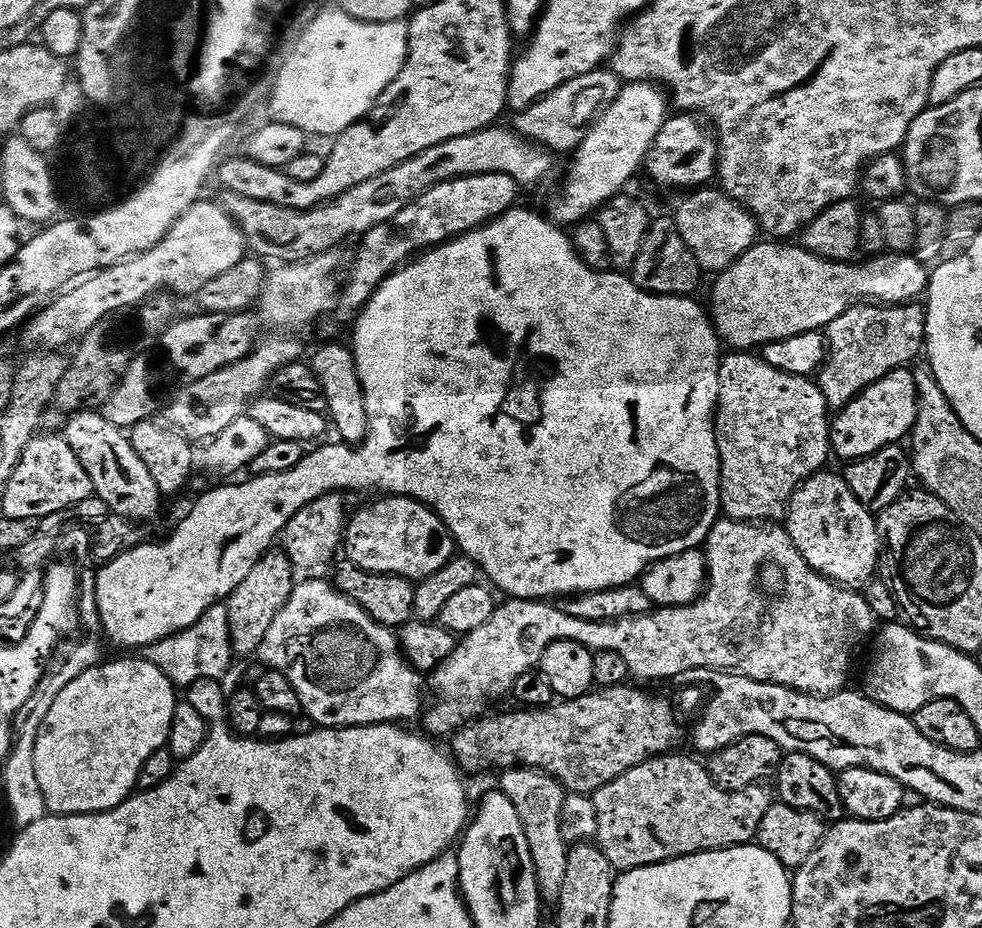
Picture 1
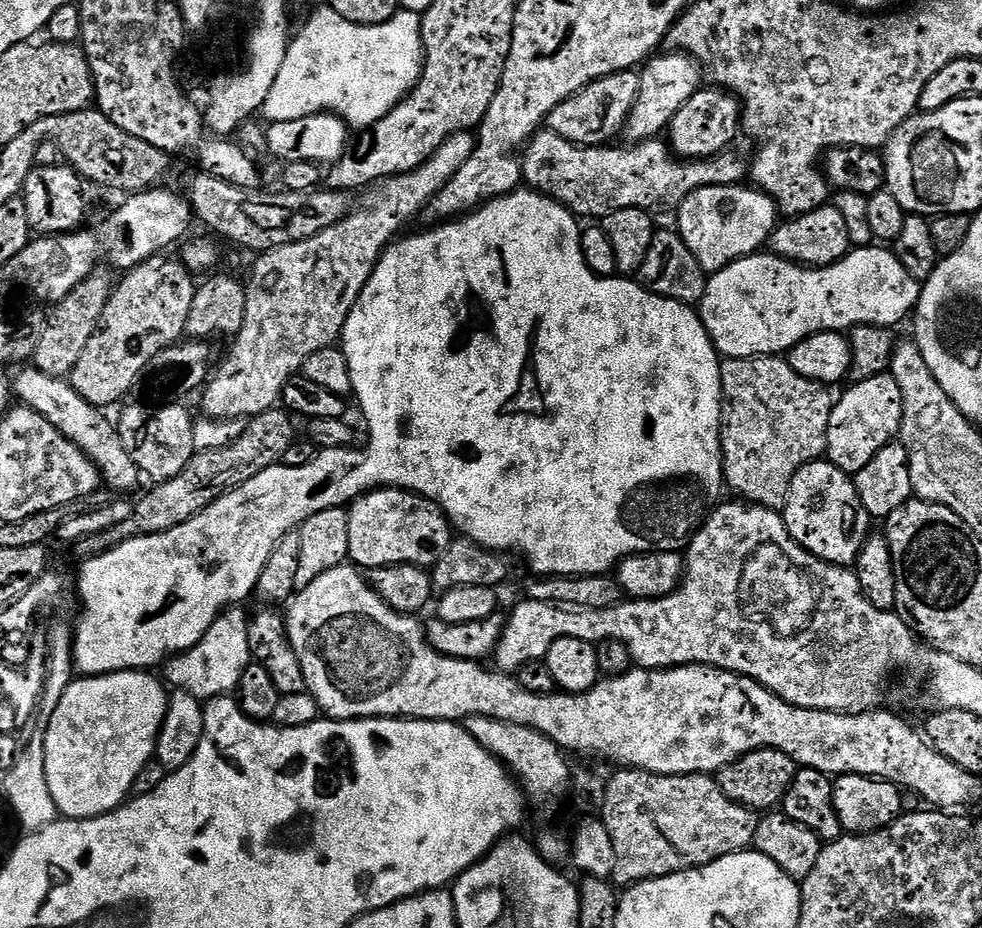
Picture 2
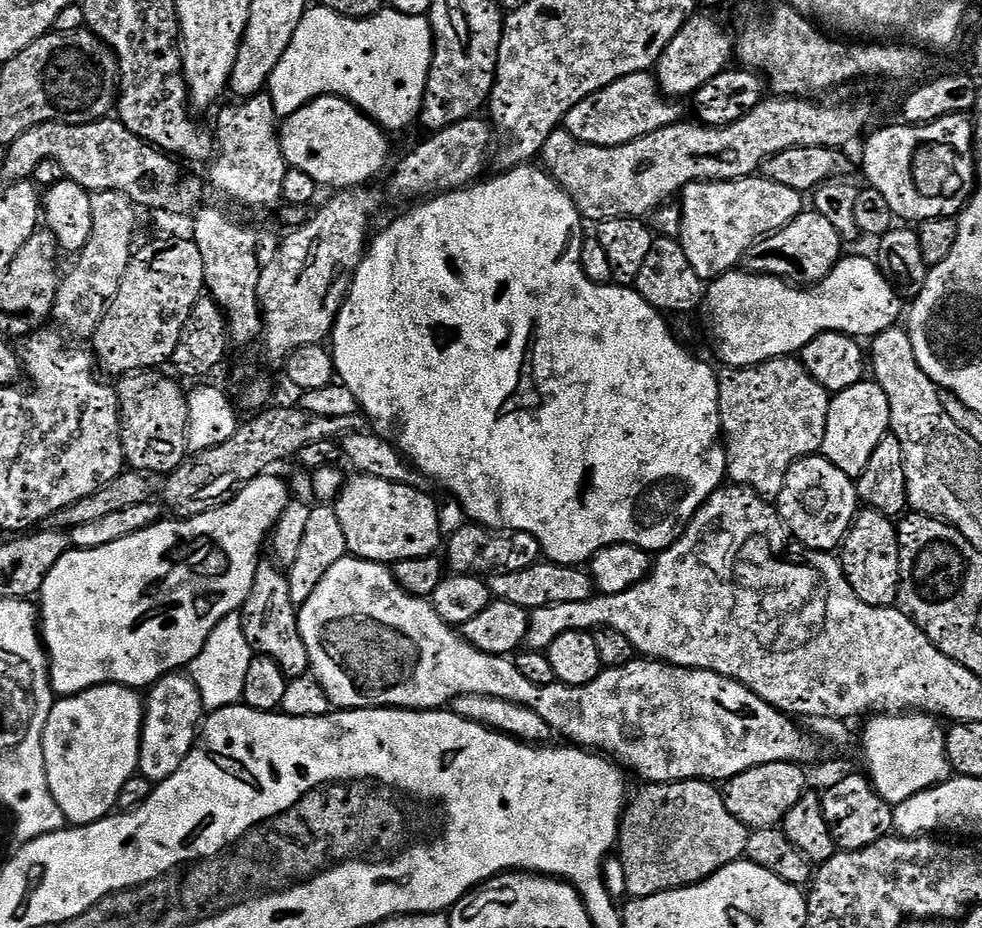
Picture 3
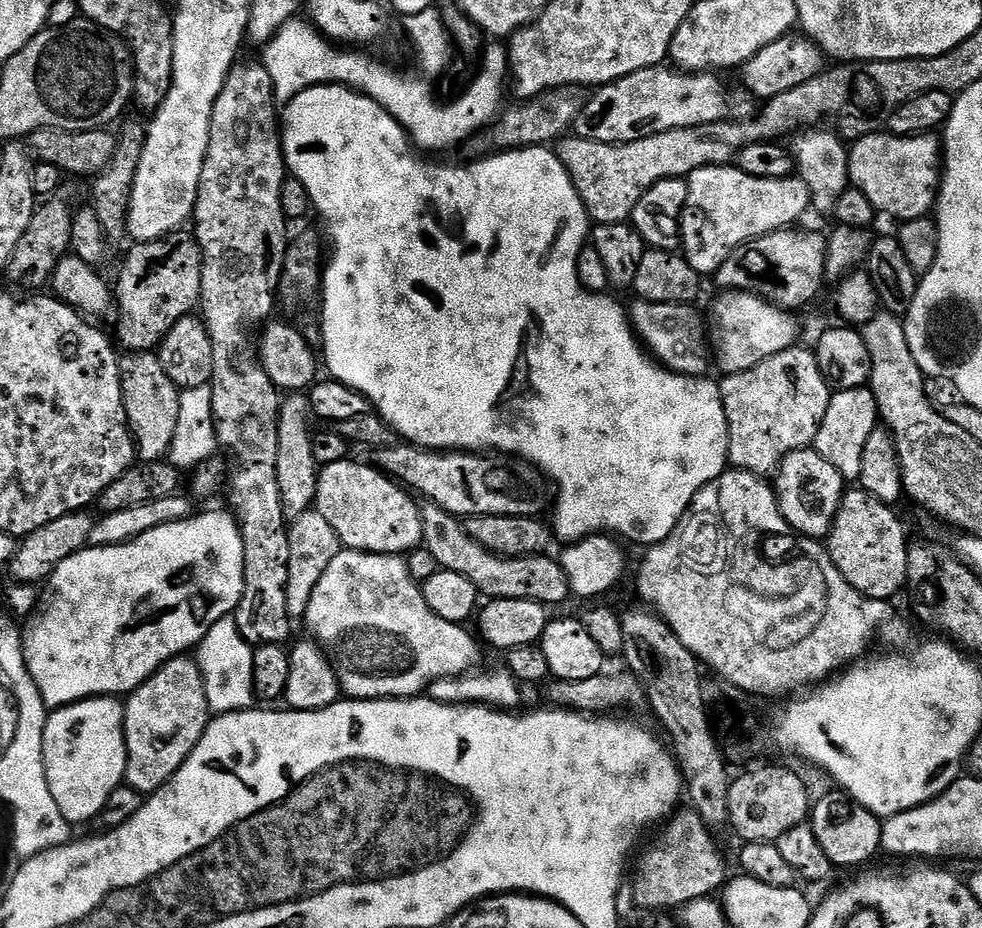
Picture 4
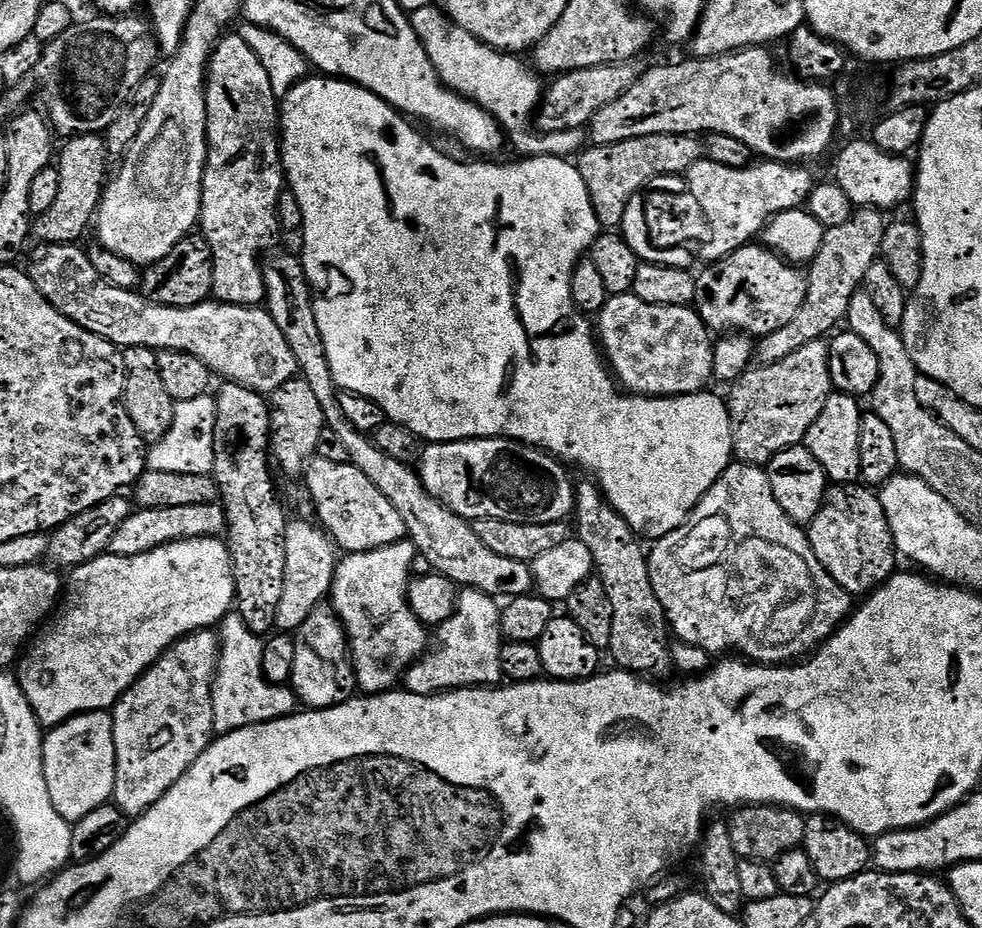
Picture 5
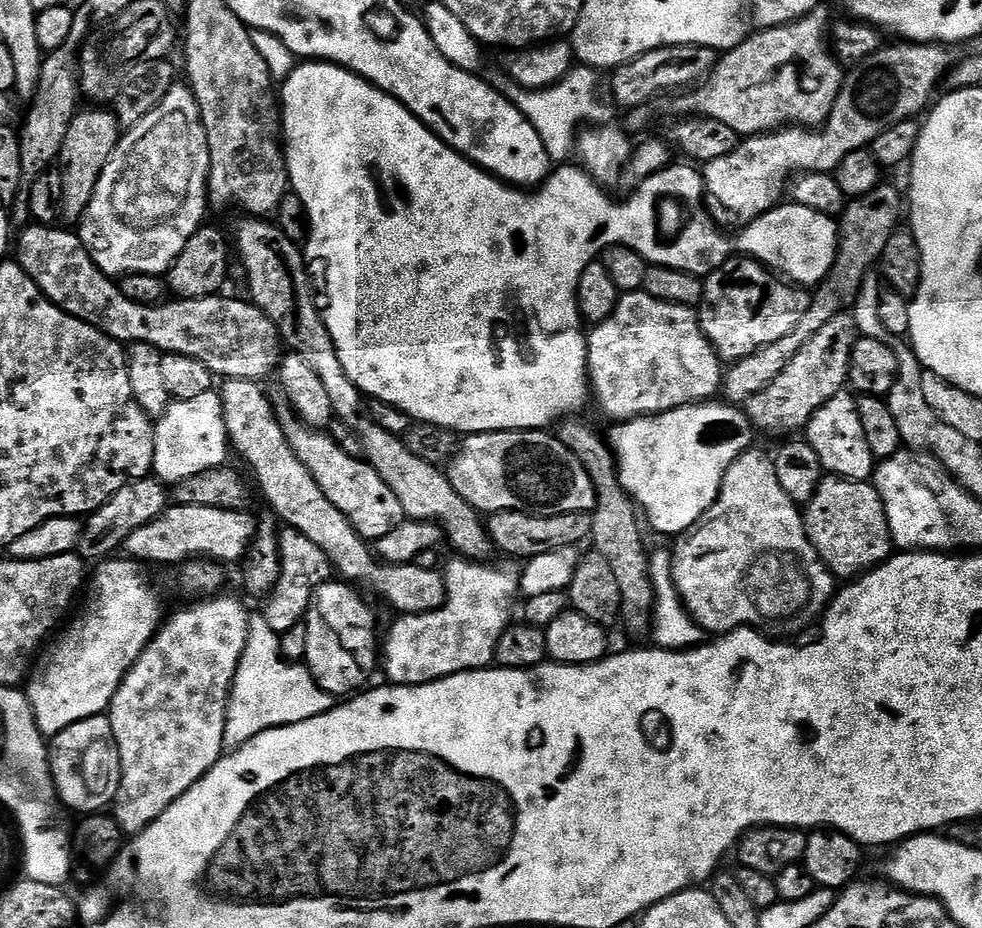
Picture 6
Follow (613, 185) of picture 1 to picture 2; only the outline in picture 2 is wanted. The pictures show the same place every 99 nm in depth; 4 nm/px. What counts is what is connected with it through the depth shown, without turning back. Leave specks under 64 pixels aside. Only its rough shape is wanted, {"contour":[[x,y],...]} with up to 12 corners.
{"contour":[[679,50],[653,55],[639,73],[629,141],[659,137],[702,73]]}

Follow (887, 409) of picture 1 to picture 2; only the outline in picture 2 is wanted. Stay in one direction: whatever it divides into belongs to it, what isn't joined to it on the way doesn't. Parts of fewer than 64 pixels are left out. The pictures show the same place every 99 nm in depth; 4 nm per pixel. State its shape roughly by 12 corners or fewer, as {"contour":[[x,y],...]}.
{"contour":[[885,374],[832,405],[826,459],[854,474],[900,435],[904,403]]}

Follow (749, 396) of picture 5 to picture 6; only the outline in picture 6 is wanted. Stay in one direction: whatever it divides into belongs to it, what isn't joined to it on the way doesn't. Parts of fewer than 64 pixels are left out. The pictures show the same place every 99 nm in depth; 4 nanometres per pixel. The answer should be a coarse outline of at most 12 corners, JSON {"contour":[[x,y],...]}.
{"contour":[[855,315],[826,322],[748,400],[753,429],[796,432],[841,395]]}

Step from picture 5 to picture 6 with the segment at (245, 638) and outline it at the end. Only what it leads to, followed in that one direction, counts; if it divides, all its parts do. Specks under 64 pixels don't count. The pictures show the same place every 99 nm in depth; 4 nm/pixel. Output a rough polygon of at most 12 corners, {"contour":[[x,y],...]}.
{"contour":[[251,617],[225,745],[306,722],[333,697]]}

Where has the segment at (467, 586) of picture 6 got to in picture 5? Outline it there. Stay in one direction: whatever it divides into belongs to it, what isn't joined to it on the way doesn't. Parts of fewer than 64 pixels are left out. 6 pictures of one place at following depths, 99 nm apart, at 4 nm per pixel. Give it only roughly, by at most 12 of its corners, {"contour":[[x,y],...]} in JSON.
{"contour":[[461,591],[440,645],[402,684],[419,696],[496,686],[506,637],[497,597]]}

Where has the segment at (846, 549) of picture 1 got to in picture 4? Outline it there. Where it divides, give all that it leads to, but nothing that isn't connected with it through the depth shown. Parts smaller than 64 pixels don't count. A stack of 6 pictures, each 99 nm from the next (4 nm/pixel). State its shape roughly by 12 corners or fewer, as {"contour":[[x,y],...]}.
{"contour":[[811,447],[774,476],[788,525],[823,541],[846,482]]}

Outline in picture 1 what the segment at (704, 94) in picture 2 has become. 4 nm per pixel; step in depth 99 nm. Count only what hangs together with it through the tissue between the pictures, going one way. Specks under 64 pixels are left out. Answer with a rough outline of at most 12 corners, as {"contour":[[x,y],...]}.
{"contour":[[692,114],[665,120],[643,171],[660,188],[717,179],[719,143]]}

